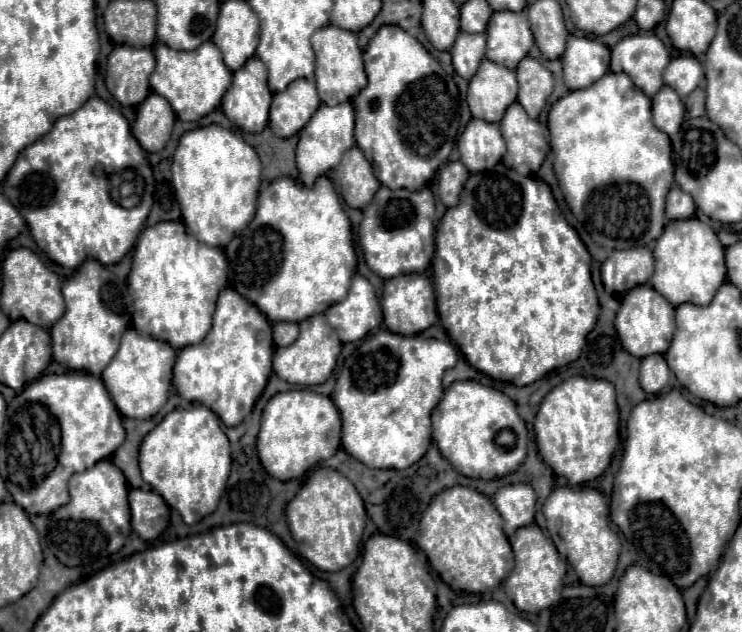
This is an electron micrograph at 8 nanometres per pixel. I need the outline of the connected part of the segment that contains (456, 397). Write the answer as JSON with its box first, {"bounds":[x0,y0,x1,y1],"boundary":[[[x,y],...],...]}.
{"bounds":[431,380,527,480],"boundary":[[[475,380],[453,382],[431,412],[433,442],[441,456],[467,478],[493,480],[515,472],[527,456],[527,424],[517,414],[515,402],[503,392]]]}

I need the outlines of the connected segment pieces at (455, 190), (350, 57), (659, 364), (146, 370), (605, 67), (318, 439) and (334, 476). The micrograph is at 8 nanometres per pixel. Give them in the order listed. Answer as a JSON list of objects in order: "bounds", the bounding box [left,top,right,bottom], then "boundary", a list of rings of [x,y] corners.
[{"bounds":[439,162,469,208],"boundary":[[[449,162],[439,174],[439,198],[441,202],[451,208],[459,204],[459,194],[463,184],[467,182],[469,172],[461,162]]]},{"bounds":[311,24,367,104],"boundary":[[[333,24],[319,28],[313,36],[311,36],[311,46],[315,50],[315,78],[319,96],[331,104],[339,104],[345,100],[351,100],[353,96],[357,96],[357,92],[361,88],[365,88],[367,84],[367,76],[365,76],[365,68],[363,68],[363,54],[361,48],[357,44],[357,36],[353,32],[345,32],[343,28],[337,28]]]},{"bounds":[639,354,669,394],"boundary":[[[661,354],[645,356],[641,360],[639,384],[647,394],[657,394],[669,382],[669,366]]]},{"bounds":[101,328,176,420],"boundary":[[[129,328],[121,338],[121,346],[113,356],[111,364],[101,374],[105,388],[109,390],[117,410],[127,418],[147,420],[155,416],[169,398],[171,392],[171,370],[175,364],[176,351],[161,340],[143,336]]]},{"bounds":[561,36,609,90],"boundary":[[[569,36],[561,62],[563,80],[569,90],[589,88],[609,72],[609,48],[593,38]]]},{"bounds":[257,390,341,480],"boundary":[[[289,390],[275,394],[261,418],[257,452],[265,470],[277,480],[295,480],[305,476],[317,462],[331,458],[341,444],[341,416],[329,396],[309,390]]]},{"bounds":[287,468,365,572],"boundary":[[[317,468],[311,472],[299,494],[287,506],[289,530],[297,542],[299,554],[325,572],[337,572],[355,562],[365,520],[365,506],[357,488],[331,468]]]}]

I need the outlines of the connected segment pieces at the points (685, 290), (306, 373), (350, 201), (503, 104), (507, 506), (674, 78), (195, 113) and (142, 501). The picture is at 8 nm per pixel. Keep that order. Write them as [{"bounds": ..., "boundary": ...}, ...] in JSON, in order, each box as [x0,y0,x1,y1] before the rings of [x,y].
[{"bounds":[651,218,725,306],"boundary":[[[697,218],[669,222],[665,232],[657,238],[653,258],[655,270],[651,276],[651,286],[673,306],[685,302],[705,306],[725,282],[725,248],[717,240],[711,226]]]},{"bounds":[273,314,341,386],"boundary":[[[317,314],[317,316],[311,316],[309,320],[299,322],[299,328],[301,328],[301,334],[291,346],[275,350],[273,370],[279,378],[287,380],[289,384],[297,384],[297,386],[323,384],[331,376],[331,372],[337,364],[337,358],[341,352],[341,342],[337,340],[337,334],[333,332],[333,328],[327,324],[325,314]]]},{"bounds":[341,146,381,208],"boundary":[[[353,146],[341,160],[341,194],[349,208],[365,208],[381,186],[363,152]]]},{"bounds":[467,58,519,124],"boundary":[[[485,58],[477,76],[469,82],[467,104],[473,118],[497,124],[501,122],[505,110],[517,100],[517,92],[519,84],[515,72],[509,72],[509,68]]]},{"bounds":[493,484,535,530],"boundary":[[[509,484],[499,488],[493,496],[493,504],[503,516],[505,524],[513,530],[533,524],[535,520],[535,490],[529,484]]]},{"bounds":[665,56,705,100],"boundary":[[[679,56],[669,62],[669,68],[665,70],[665,84],[677,90],[677,94],[685,100],[691,90],[705,86],[703,66],[695,56]]]},{"bounds":[149,40,233,120],"boundary":[[[211,40],[201,44],[201,48],[195,48],[193,52],[177,52],[157,42],[153,46],[153,52],[157,56],[157,68],[149,80],[151,90],[169,100],[179,120],[199,120],[221,106],[221,100],[229,90],[233,72],[225,68],[221,52],[217,52],[217,46]]]},{"bounds":[131,490,169,540],"boundary":[[[131,490],[131,526],[143,540],[155,540],[169,524],[169,506],[157,492]]]}]

